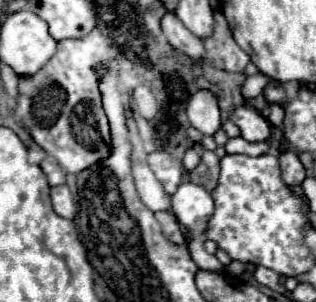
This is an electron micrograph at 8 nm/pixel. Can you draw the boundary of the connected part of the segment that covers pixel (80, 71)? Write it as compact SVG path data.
M94 28L82 38L60 40L58 52L38 74L20 78L16 120L22 120L36 144L54 156L66 172L76 174L110 154L110 130L102 110L98 76L100 66L106 66L114 56L110 36Z

